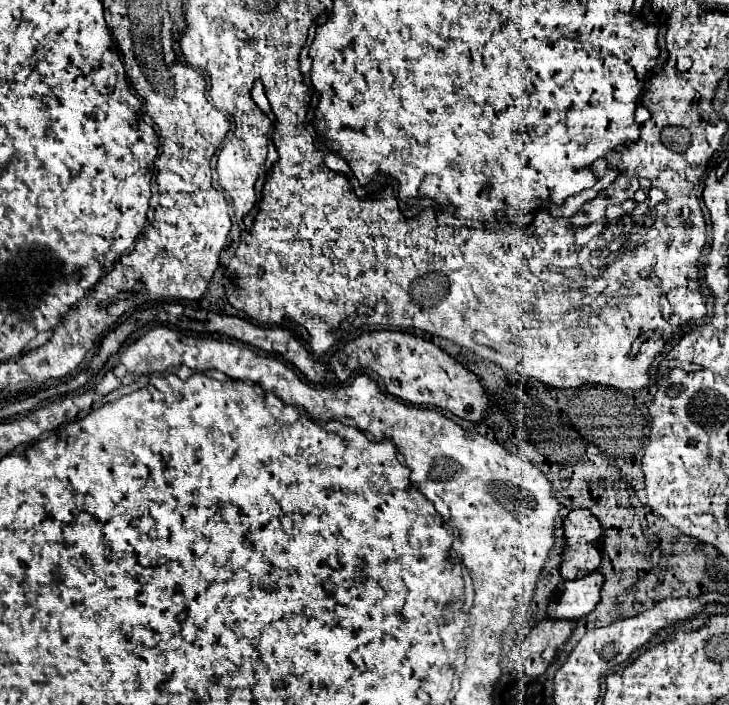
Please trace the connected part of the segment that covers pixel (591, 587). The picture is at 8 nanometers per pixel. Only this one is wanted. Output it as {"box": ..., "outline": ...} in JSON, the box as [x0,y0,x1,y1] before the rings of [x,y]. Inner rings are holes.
{"box":[549,572,603,620],"outline":[[[593,572],[587,578],[579,578],[573,582],[565,580],[563,592],[557,594],[557,600],[549,602],[549,616],[567,620],[585,618],[591,612],[591,608],[599,604],[601,586],[603,586],[601,572]]]}

